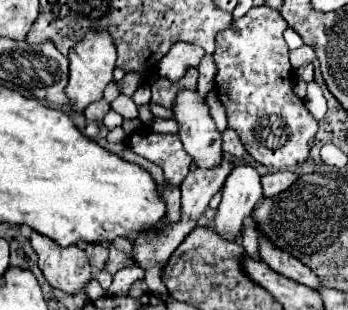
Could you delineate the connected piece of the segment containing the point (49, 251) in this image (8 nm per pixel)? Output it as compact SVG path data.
M33 232L31 236L31 246L39 256L39 268L45 280L53 288L67 294L77 294L93 278L91 266L81 248L59 248L53 240L39 236L37 232Z

